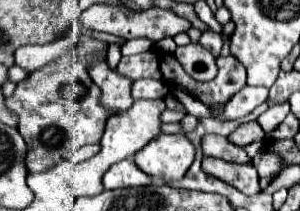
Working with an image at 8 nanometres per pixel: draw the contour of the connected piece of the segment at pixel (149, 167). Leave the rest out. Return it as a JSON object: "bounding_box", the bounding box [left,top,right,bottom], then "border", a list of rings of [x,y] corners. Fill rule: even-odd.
{"bounding_box":[135,134,195,180],"border":[[[159,134],[135,154],[135,164],[155,180],[181,180],[195,160],[195,146],[185,134]]]}

